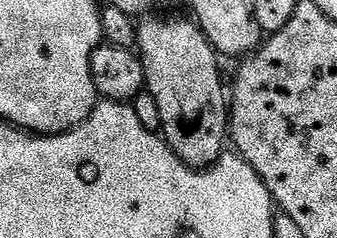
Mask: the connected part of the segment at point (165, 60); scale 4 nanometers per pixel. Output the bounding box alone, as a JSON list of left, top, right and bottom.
[136,16,229,169]

